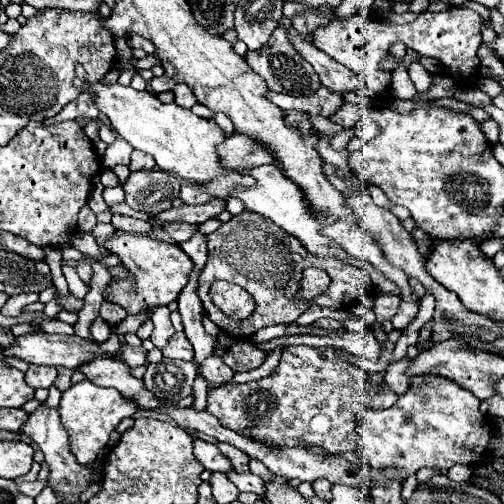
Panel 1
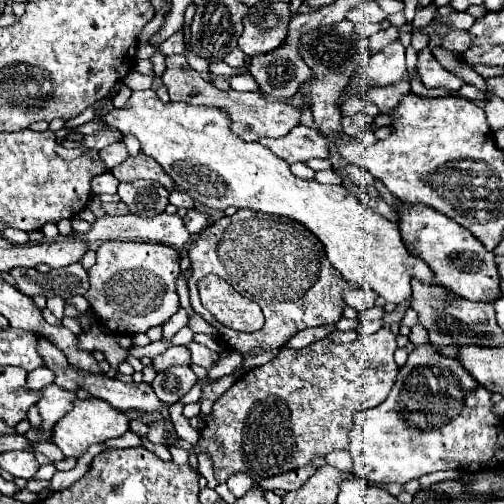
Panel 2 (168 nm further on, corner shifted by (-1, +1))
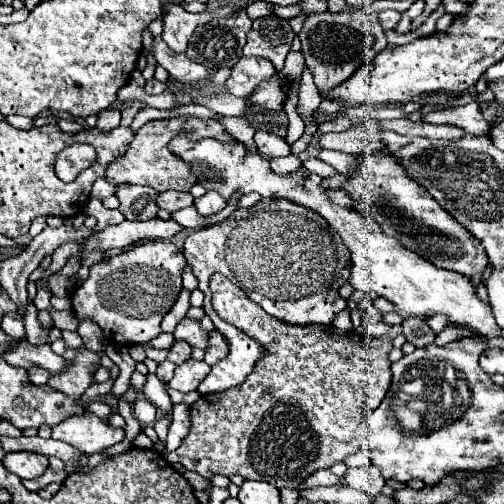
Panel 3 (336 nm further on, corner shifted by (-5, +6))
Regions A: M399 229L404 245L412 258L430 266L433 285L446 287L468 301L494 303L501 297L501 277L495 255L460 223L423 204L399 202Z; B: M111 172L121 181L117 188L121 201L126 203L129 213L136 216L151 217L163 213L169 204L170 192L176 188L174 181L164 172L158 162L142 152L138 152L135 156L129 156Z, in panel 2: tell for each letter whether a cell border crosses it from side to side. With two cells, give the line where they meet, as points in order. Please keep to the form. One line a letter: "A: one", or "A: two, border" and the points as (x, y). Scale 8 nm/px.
A: one
B: two, border (121, 182), (133, 181), (137, 178), (151, 179), (163, 184), (170, 191)

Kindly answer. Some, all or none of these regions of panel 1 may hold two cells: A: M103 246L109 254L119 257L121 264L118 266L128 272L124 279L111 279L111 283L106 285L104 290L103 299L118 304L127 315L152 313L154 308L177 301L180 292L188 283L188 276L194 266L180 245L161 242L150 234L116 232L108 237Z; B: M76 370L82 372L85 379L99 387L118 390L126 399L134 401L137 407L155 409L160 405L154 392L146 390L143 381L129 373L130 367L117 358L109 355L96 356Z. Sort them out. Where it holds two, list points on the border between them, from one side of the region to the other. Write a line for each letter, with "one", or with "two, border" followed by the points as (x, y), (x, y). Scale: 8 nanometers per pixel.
A: one
B: one

